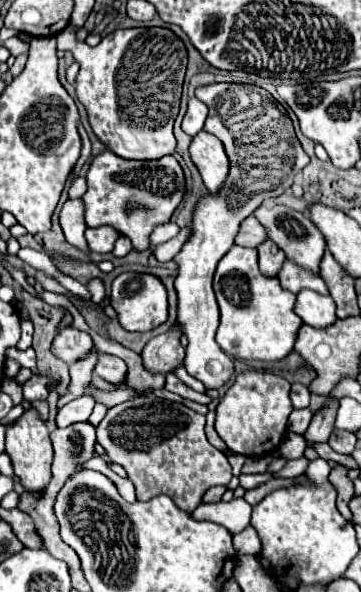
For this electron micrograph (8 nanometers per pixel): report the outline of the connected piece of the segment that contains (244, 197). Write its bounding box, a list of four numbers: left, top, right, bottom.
[174,83,310,389]

